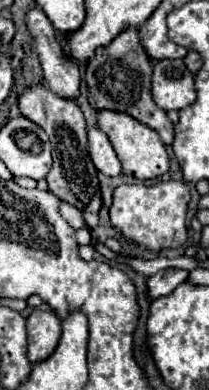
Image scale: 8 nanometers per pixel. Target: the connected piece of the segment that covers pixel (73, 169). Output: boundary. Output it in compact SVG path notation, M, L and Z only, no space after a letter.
M44 84L28 86L20 98L18 98L18 108L22 116L38 124L50 138L54 150L54 164L52 170L46 176L48 188L60 196L60 200L76 206L82 212L98 212L102 198L100 198L100 186L98 186L98 176L96 168L88 156L88 138L86 138L86 122L72 98L62 98L48 90Z

